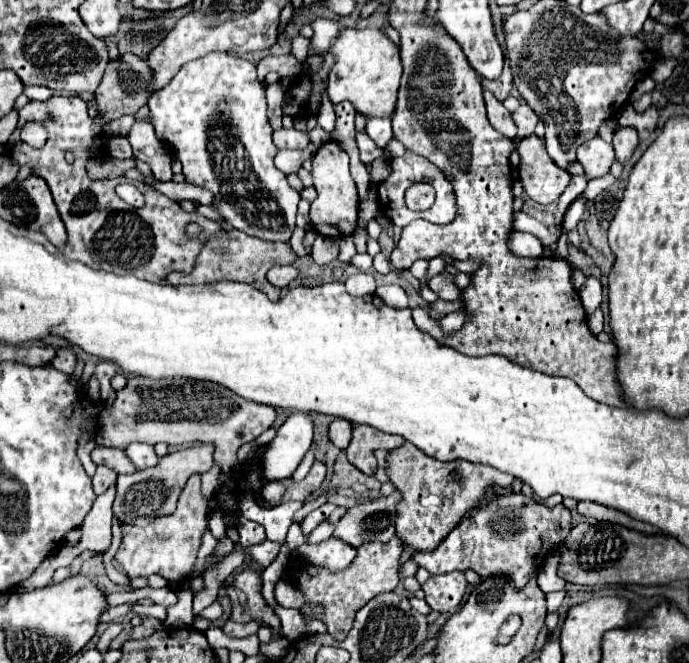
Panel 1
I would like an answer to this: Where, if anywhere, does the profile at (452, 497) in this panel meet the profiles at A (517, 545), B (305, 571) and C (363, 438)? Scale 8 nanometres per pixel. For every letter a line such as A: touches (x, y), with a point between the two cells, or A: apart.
A: touches (442, 539)
B: touches (399, 539)
C: touches (397, 447)

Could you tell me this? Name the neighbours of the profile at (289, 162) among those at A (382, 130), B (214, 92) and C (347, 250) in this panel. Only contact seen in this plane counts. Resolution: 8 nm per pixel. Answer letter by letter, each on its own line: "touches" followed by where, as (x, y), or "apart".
A: apart
B: touches (275, 164)
C: apart

